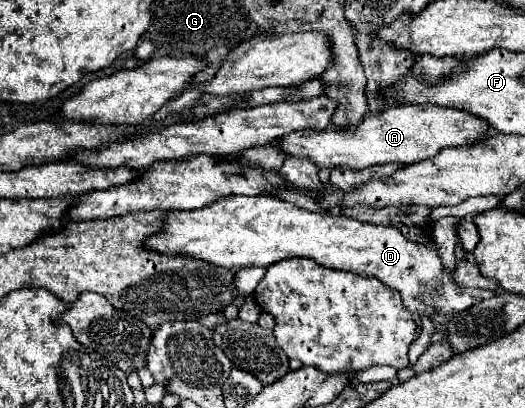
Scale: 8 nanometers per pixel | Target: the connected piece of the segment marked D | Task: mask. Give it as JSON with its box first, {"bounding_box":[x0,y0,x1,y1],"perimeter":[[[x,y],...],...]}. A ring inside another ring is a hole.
{"bounding_box":[143,196,493,314],"perimeter":[[[223,196],[215,200],[211,206],[203,206],[199,210],[171,210],[169,216],[163,222],[163,228],[157,234],[151,234],[145,238],[143,246],[147,250],[153,250],[157,254],[167,254],[167,256],[189,256],[195,260],[203,260],[209,264],[215,264],[225,270],[239,272],[241,268],[251,268],[251,266],[269,266],[277,260],[285,260],[291,256],[307,256],[313,258],[315,262],[327,266],[327,268],[339,268],[339,270],[349,270],[365,276],[375,276],[381,282],[385,282],[389,288],[395,288],[401,292],[401,298],[405,306],[411,312],[419,314],[433,314],[433,308],[443,312],[443,310],[465,310],[473,302],[487,300],[493,296],[489,290],[477,290],[477,288],[461,288],[457,286],[451,278],[443,280],[443,266],[437,256],[435,244],[415,244],[409,242],[399,230],[391,226],[373,226],[365,224],[359,220],[351,220],[345,216],[321,216],[313,214],[309,210],[303,210],[299,206],[293,206],[289,202],[283,202],[273,196]]]}

